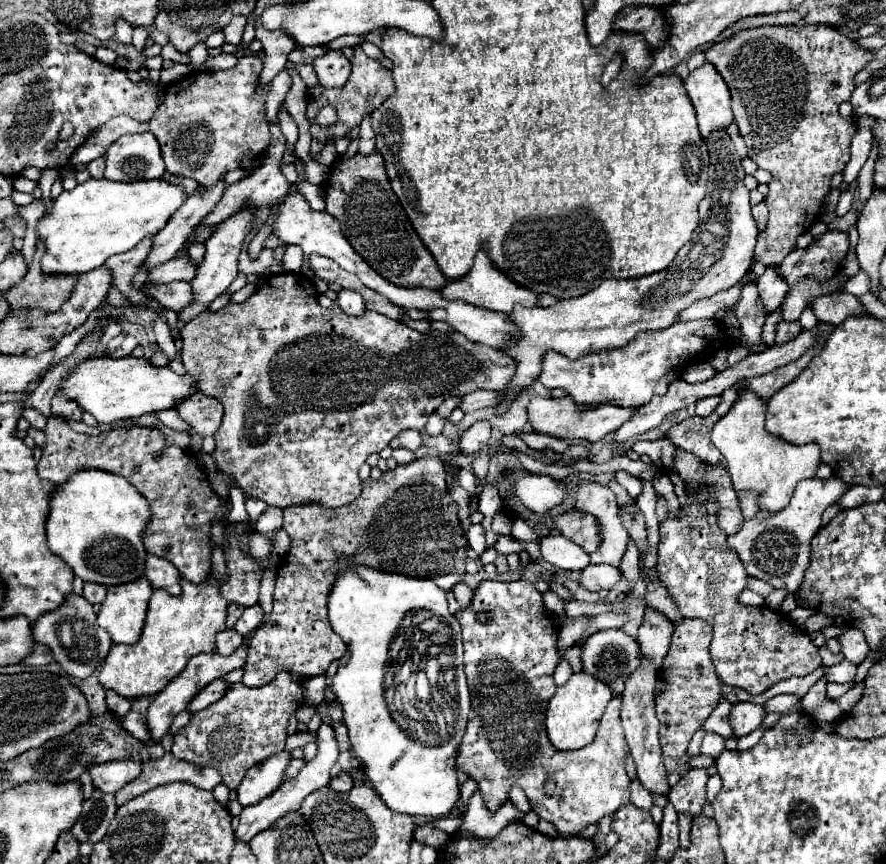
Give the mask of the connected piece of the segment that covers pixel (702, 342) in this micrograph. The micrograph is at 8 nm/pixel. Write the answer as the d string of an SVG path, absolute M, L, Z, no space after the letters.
M715 319L675 323L661 331L639 333L635 341L629 341L623 349L603 349L587 353L575 361L561 353L547 351L541 361L539 381L549 387L565 389L581 405L611 403L619 407L641 407L655 395L667 393L667 385L681 377L685 365L689 365L705 349L715 349L727 343L723 337L723 325Z

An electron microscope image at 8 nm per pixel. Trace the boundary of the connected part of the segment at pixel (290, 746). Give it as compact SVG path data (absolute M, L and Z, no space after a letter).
M297 731L297 733L293 733L293 735L287 737L287 743L285 743L284 750L293 751L293 749L297 749L297 747L309 743L309 741L315 741L315 737L317 737L317 735L309 733L309 731Z

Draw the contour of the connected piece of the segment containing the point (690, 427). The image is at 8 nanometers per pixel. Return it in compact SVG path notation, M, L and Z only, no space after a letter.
M735 387L727 389L727 393L721 395L721 403L717 405L717 409L709 417L691 417L691 419L685 419L685 421L677 423L667 437L679 449L695 455L705 465L717 465L717 467L727 469L723 455L711 443L711 429L713 429L715 421L719 421L727 413L727 409L733 405L735 397L737 397L737 389Z

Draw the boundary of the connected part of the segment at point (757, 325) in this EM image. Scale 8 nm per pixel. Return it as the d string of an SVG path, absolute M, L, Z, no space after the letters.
M745 281L743 283L741 299L739 299L739 303L735 305L733 311L735 311L735 315L741 323L741 329L743 329L743 337L739 341L743 341L745 345L751 345L753 351L763 349L759 345L759 339L761 339L761 327L765 323L767 313L763 309L763 301L759 299L755 281Z

